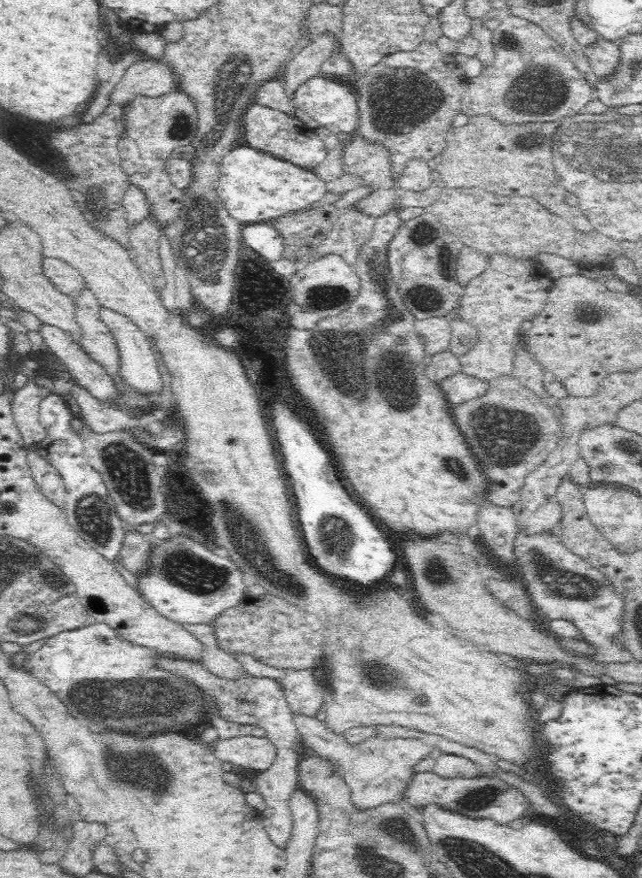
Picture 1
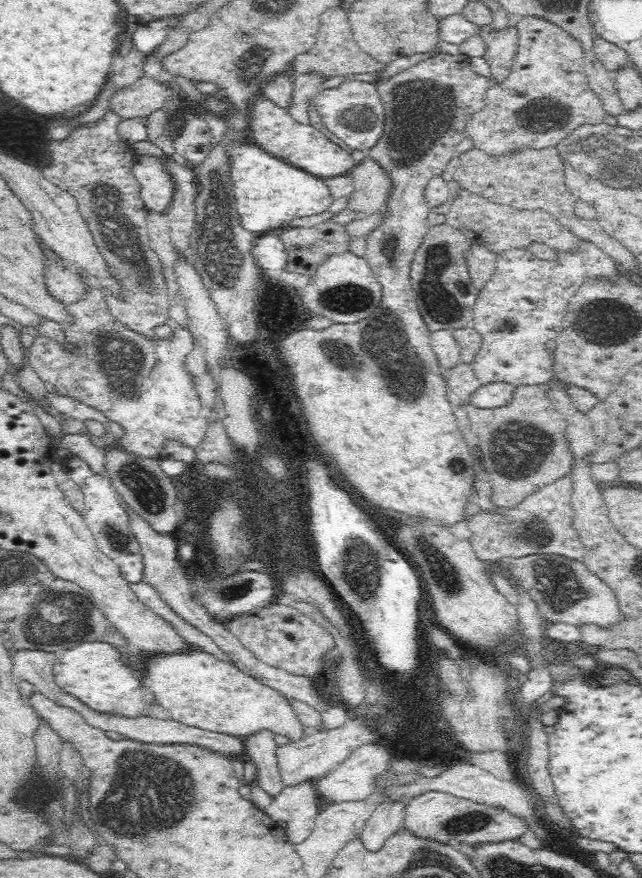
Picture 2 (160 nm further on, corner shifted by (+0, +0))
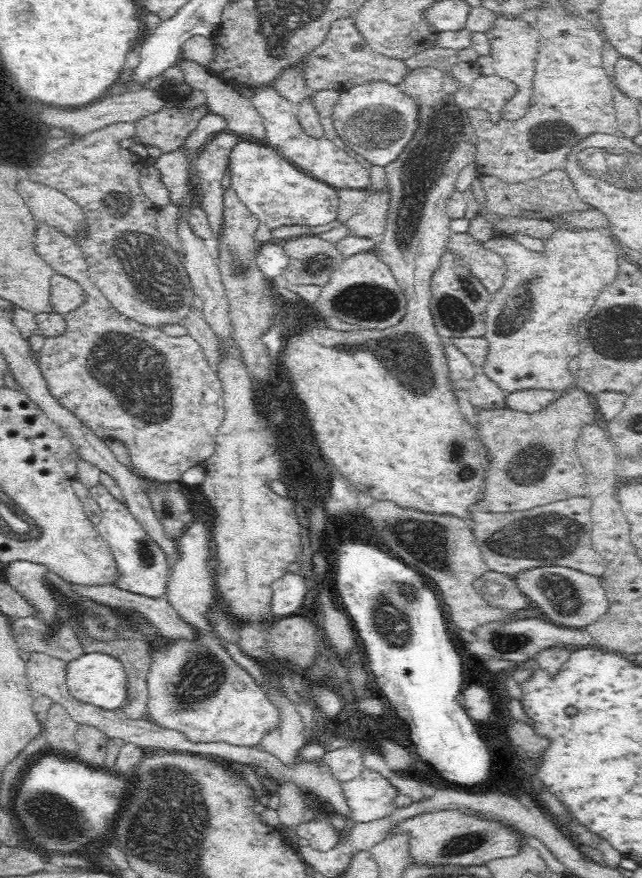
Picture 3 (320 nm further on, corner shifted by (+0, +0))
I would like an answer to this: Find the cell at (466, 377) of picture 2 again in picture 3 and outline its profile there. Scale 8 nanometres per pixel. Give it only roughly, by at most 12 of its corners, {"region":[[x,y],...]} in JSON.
{"region":[[484,373],[464,391],[476,409],[504,408],[503,390]]}

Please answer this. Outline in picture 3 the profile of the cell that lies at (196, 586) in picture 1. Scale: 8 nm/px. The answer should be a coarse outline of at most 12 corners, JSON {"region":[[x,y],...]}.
{"region":[[284,573],[269,582],[267,609],[294,615],[304,606],[304,578]]}

